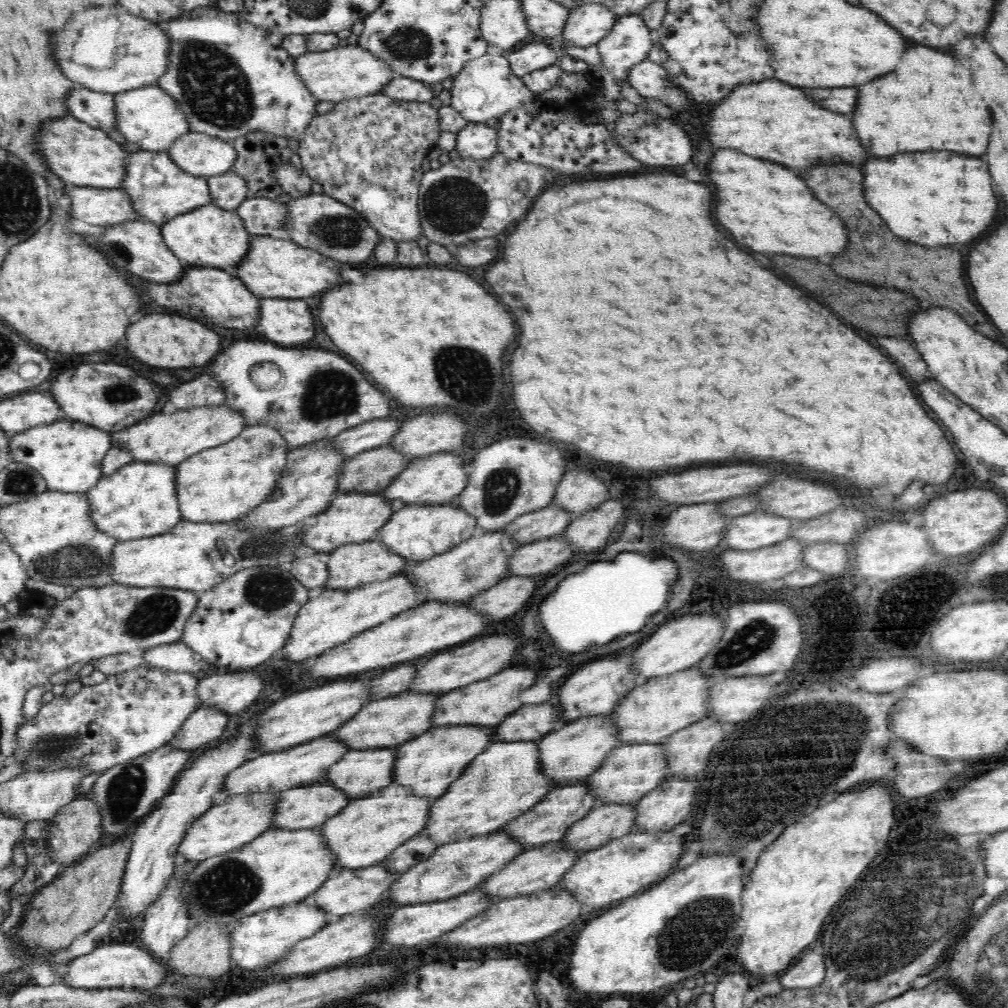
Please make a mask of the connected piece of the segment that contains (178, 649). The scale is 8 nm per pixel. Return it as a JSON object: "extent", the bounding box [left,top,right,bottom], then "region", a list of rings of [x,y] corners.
{"extent":[141,640,207,673],"region":[[[178,640],[158,645],[141,652],[144,664],[172,673],[196,673],[207,668],[207,662]]]}

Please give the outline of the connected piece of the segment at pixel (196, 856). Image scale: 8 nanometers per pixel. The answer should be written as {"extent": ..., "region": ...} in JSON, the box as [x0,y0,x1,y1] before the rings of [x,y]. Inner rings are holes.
{"extent":[173,793,276,879],"region":[[[260,793],[226,797],[224,804],[211,806],[198,820],[192,822],[192,826],[178,844],[175,851],[177,865],[173,877],[180,879],[198,862],[236,850],[265,832],[267,823],[270,822],[271,803],[275,796],[276,794],[272,793]]]}

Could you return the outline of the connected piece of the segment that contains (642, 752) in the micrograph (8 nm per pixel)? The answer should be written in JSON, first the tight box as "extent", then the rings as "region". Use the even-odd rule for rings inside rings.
{"extent":[583,745,665,805],"region":[[[659,745],[616,746],[603,759],[602,765],[583,781],[587,796],[599,805],[634,805],[665,780],[663,751]]]}

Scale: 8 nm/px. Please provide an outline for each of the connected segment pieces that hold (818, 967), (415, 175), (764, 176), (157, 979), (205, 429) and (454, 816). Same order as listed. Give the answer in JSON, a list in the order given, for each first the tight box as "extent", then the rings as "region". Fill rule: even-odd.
[{"extent":[779,953,826,990],"region":[[[802,953],[796,963],[786,971],[786,974],[782,974],[779,981],[786,989],[808,990],[822,986],[824,978],[826,978],[826,970],[824,954]]]},{"extent":[299,92,444,243],"region":[[[382,92],[341,100],[334,110],[313,118],[305,137],[299,142],[302,170],[324,194],[360,211],[374,228],[378,228],[380,235],[396,242],[416,243],[426,234],[418,207],[419,188],[424,176],[424,158],[437,146],[444,131],[439,112],[440,109],[429,102],[392,98]]]},{"extent":[712,150,853,263],"region":[[[718,150],[712,162],[712,180],[718,184],[718,222],[726,226],[742,246],[762,254],[790,254],[814,260],[824,256],[828,258],[825,260],[827,263],[849,253],[849,246],[853,244],[853,228],[850,228],[850,224],[828,202],[818,199],[817,194],[808,188],[808,182],[804,182],[782,164],[752,158],[738,150]]]},{"extent":[61,944,165,989],"region":[[[110,944],[100,945],[92,952],[77,956],[66,964],[61,971],[62,984],[71,989],[152,989],[158,987],[165,978],[162,964],[154,960],[148,951],[136,945]]]},{"extent":[110,405,243,466],"region":[[[224,405],[214,408],[155,411],[132,426],[110,433],[110,446],[122,450],[131,461],[142,464],[178,466],[193,454],[230,442],[243,431],[242,418]]]},{"extent":[424,742,550,847],"region":[[[496,742],[484,754],[476,756],[462,776],[450,784],[448,792],[432,804],[424,826],[426,836],[438,847],[481,837],[499,831],[506,822],[534,806],[550,789],[538,773],[536,744]]]}]

